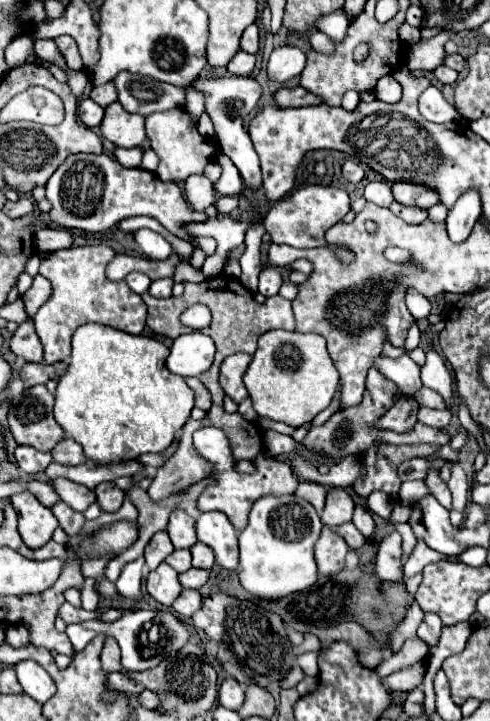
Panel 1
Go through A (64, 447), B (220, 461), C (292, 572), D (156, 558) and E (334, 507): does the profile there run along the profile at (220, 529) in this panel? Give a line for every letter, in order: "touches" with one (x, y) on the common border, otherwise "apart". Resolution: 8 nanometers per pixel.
A: apart
B: touches (226, 517)
C: touches (239, 551)
D: apart
E: apart

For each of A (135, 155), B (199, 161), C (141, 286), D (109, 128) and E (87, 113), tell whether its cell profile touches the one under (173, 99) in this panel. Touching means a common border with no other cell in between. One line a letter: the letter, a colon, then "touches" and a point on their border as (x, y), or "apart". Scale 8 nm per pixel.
A: apart
B: touches (164, 111)
C: apart
D: touches (129, 111)
E: apart

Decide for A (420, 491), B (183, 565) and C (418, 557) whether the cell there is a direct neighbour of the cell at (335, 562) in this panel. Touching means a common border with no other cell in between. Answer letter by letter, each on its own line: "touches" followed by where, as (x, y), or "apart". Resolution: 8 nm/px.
A: apart
B: apart
C: apart

